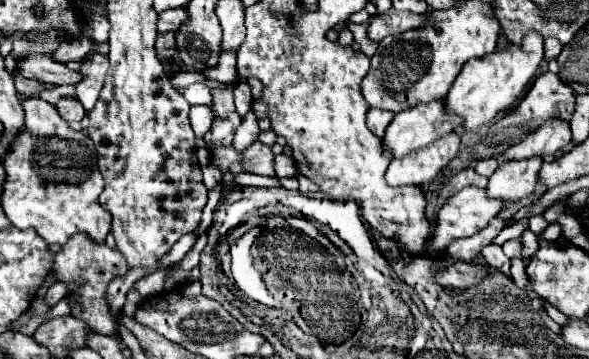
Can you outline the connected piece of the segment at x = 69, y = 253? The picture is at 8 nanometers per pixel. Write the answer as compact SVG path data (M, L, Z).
M76 234L56 254L52 270L56 272L58 280L68 284L68 294L72 294L72 298L76 300L72 316L86 322L96 334L112 336L116 332L116 320L106 302L106 290L114 278L128 274L128 270L124 270L122 254L116 248L108 248L106 244L92 242L88 234Z

